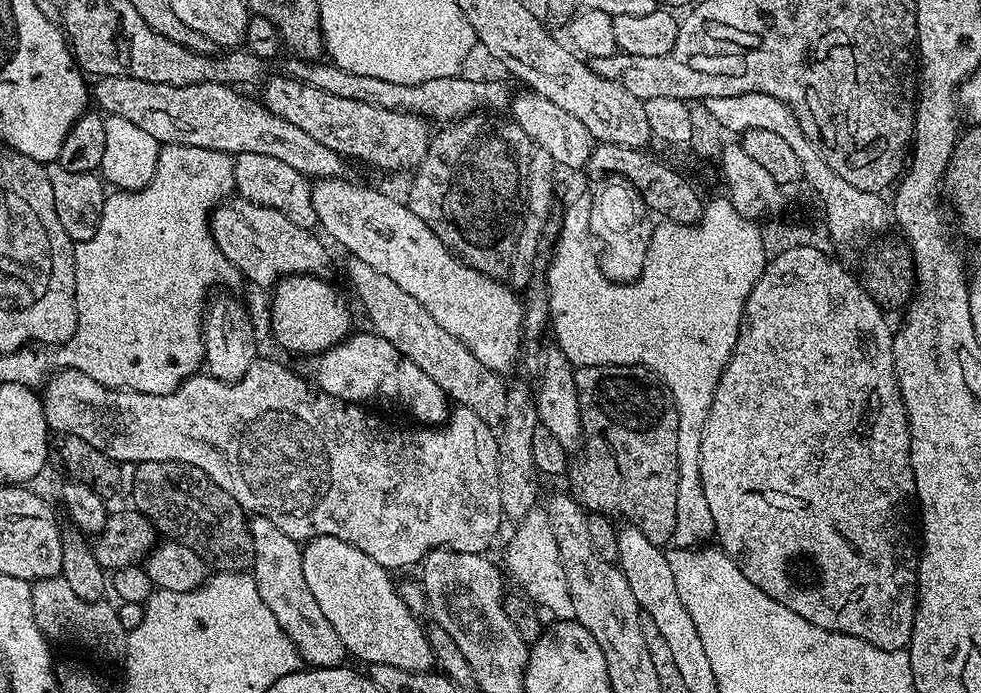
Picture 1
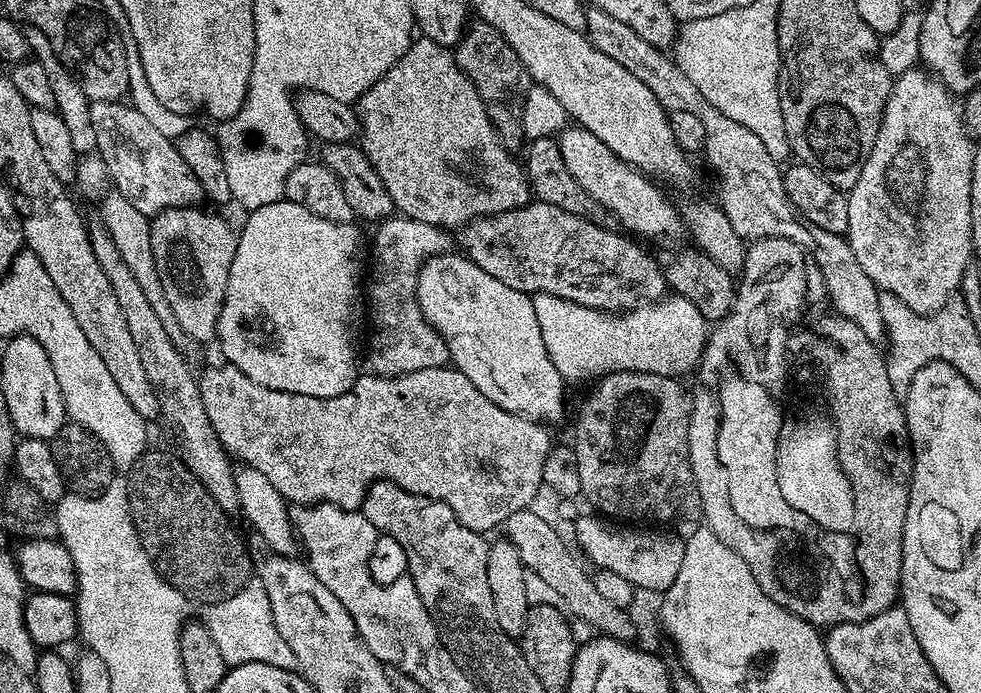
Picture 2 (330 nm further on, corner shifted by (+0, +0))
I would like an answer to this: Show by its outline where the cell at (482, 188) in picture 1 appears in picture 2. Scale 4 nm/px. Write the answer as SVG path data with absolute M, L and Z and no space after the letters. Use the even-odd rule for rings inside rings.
M481 19L465 27L464 35L460 37L459 44L455 45L454 55L466 78L474 82L486 106L486 114L500 136L500 141L509 150L516 150L519 144L525 143L522 130L522 106L526 94L534 86L532 76L526 70L526 66L522 66L522 58L514 54L514 46L506 42L506 38L497 28Z

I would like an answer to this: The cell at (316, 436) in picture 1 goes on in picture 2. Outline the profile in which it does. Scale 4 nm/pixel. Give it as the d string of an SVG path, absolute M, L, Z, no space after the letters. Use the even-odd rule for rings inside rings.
M220 362L217 368L208 368L204 373L199 373L198 383L200 386L200 393L202 394L202 406L206 406L206 414L210 418L210 422L214 426L214 430L218 434L218 438L222 442L224 451L229 457L240 459L241 465L253 468L254 470L262 470L262 474L266 474L266 482L270 482L270 486L274 486L274 490L278 490L284 495L285 501L291 502L296 506L307 506L309 504L333 504L342 510L350 510L351 512L357 511L363 505L364 496L368 493L368 488L376 480L392 480L402 490L406 490L410 494L418 494L419 496L428 496L432 500L442 502L446 506L450 506L450 510L454 510L454 514L458 519L463 522L470 530L481 534L488 534L491 528L499 529L503 524L508 521L510 514L518 514L518 510L529 507L533 502L532 499L536 496L536 491L541 491L544 475L542 474L542 466L546 466L546 454L550 454L550 450L554 447L554 440L548 437L548 432L543 423L527 420L524 416L516 416L512 412L502 410L502 406L498 406L494 402L490 402L490 398L486 398L486 394L482 394L478 390L478 386L474 386L474 382L470 382L470 378L466 378L466 374L456 371L455 367L445 366L442 368L427 368L426 370L414 370L410 374L402 374L401 376L377 376L375 374L361 374L356 378L356 386L353 391L346 394L338 394L334 398L314 398L310 394L290 394L282 390L270 390L266 386L262 386L258 382L250 382L250 378L246 378L246 374L242 374L242 370L238 370L233 364L227 362Z

